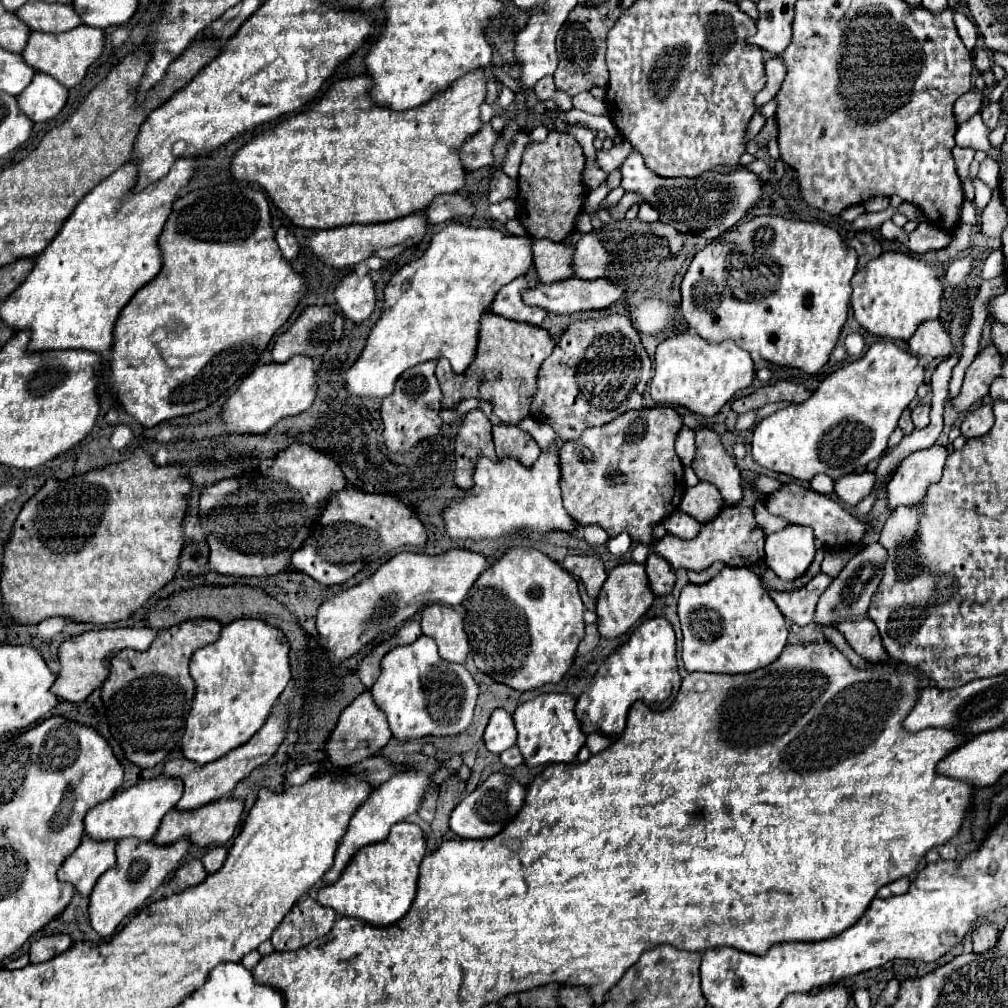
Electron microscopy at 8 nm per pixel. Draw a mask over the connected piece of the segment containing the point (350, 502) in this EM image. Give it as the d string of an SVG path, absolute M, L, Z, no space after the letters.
M346 488L334 494L320 516L320 524L312 532L314 534L304 542L306 546L292 554L292 566L328 586L350 580L362 570L362 564L366 566L392 550L402 546L422 548L428 540L424 524L404 502L394 496L368 494L358 488Z

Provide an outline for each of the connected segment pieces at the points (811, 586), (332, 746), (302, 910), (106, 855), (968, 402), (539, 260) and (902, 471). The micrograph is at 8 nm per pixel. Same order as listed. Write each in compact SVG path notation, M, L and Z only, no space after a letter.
M818 574L816 578L812 578L800 590L794 590L794 592L776 592L776 590L772 590L770 596L788 620L796 622L798 626L806 626L806 624L812 622L818 598L830 586L830 582L832 582L832 578L828 574Z
M366 690L362 692L340 716L330 740L326 742L326 748L328 748L328 758L334 766L350 766L350 764L356 764L356 762L362 762L370 756L376 756L386 744L388 740L392 738L390 734L390 728L388 728L388 722L386 722L386 716L382 714L382 710L376 706L372 694Z
M314 896L296 904L282 920L282 926L274 930L272 944L276 950L298 950L316 938L326 936L336 922L336 912L324 908Z
M90 836L64 860L58 870L62 882L70 882L82 896L88 896L96 880L116 864L116 842L94 842Z
M986 346L974 358L974 362L968 366L966 376L964 376L964 384L962 384L962 392L950 404L956 410L966 412L978 400L982 400L990 390L990 382L994 382L994 378L998 374L1002 374L1002 364L1000 362L1002 362L1002 358L1000 358L998 348L996 346Z
M532 240L532 246L534 246L534 266L540 282L552 284L574 276L572 272L574 244L564 244L564 242L554 244L550 240Z
M930 446L906 456L886 486L886 506L894 510L898 506L914 506L922 502L928 486L942 478L946 456L948 450L944 446Z

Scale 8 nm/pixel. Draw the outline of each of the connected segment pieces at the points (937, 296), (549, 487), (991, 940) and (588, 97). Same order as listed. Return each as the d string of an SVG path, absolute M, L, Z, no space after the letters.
M888 252L874 258L864 270L858 270L854 274L852 312L858 324L870 334L890 340L910 340L922 322L940 316L942 294L944 284L932 266L908 254Z
M554 448L542 452L532 468L526 468L516 458L492 462L490 458L480 456L474 472L474 488L466 492L466 498L454 500L448 508L444 508L442 518L446 522L448 536L456 540L492 540L520 528L538 532L564 530L568 534L580 528L580 524L562 506L560 466L558 452Z
M982 924L980 928L976 928L972 932L972 942L974 942L974 952L980 954L980 952L986 952L990 950L994 944L996 944L996 938L998 938L998 930L994 924Z
M582 92L572 98L574 108L588 112L588 114L606 114L606 104L602 100L596 100L590 92Z

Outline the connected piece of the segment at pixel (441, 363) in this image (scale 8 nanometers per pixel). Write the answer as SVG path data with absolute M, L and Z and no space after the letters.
M484 314L480 322L478 352L470 368L464 374L456 374L446 360L438 360L436 376L444 394L444 408L456 408L466 396L474 394L484 402L490 402L504 424L518 424L526 418L526 400L536 392L538 368L554 346L554 338L540 326L514 322L498 314Z

